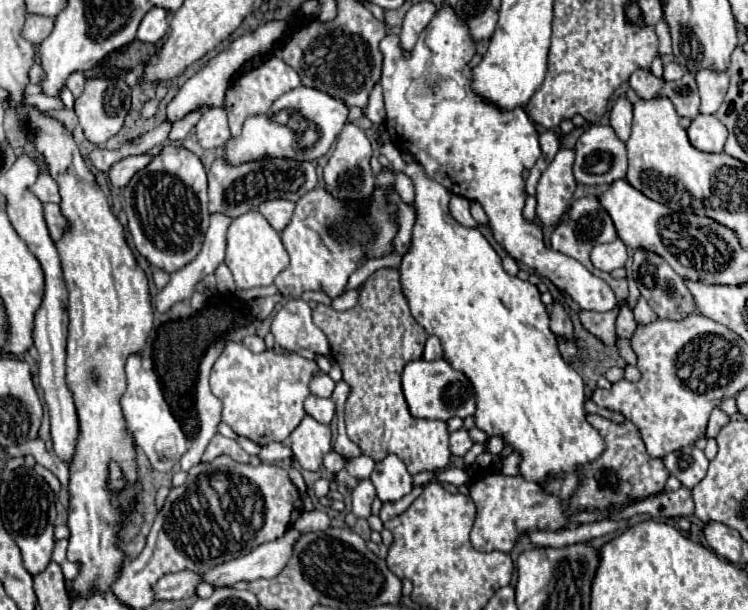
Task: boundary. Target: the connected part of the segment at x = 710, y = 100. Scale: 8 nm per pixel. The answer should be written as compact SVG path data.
M698 71L696 73L698 89L700 89L700 113L716 113L726 89L728 89L728 73L726 71Z

